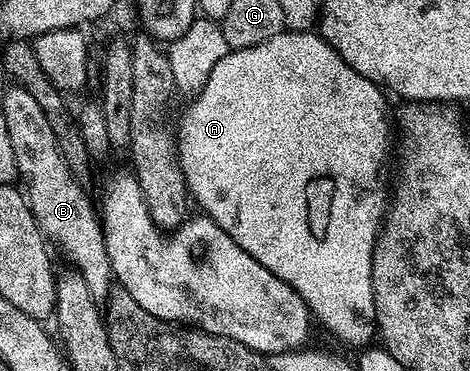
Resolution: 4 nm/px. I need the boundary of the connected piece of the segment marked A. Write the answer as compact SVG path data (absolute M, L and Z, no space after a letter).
M286 29L286 30L284 30L284 31L282 31L282 32L281 32L281 34L280 34L280 35L276 35L276 36L275 36L275 37L271 37L271 38L270 38L270 39L268 39L268 40L267 40L267 41L263 41L263 42L262 42L262 43L260 43L260 44L259 44L259 45L255 45L255 46L254 46L254 47L244 47L244 48L243 48L243 49L239 49L239 50L238 50L238 51L234 51L234 50L230 50L230 52L229 52L229 54L228 54L228 55L226 55L226 56L225 56L225 57L223 57L223 59L222 59L222 60L221 60L221 61L219 61L219 63L218 63L218 64L217 64L217 65L215 65L215 67L214 67L214 68L213 68L213 69L211 69L211 73L210 73L210 77L209 77L209 80L208 80L208 81L207 81L207 82L206 82L206 84L205 84L205 85L203 85L203 87L202 87L202 89L201 89L201 91L199 91L199 92L198 92L198 93L197 93L197 94L194 94L194 95L193 95L193 96L192 96L192 99L191 99L191 101L193 101L193 104L191 104L191 105L190 105L190 107L189 107L189 108L187 108L187 109L186 109L186 111L185 111L185 116L183 116L183 117L182 117L182 119L181 119L181 124L179 124L179 125L178 125L178 124L176 124L176 127L175 127L175 134L176 134L176 136L177 136L177 160L179 160L179 162L180 162L180 163L181 163L181 168L182 168L182 169L183 169L183 173L184 173L184 174L185 174L185 184L187 184L187 185L188 185L188 187L189 187L189 194L190 194L190 196L192 196L192 198L193 198L193 199L194 199L194 200L195 200L195 203L196 203L196 206L197 206L197 203L198 203L198 205L199 205L199 206L201 206L201 207L198 207L198 208L200 208L200 210L201 210L201 211L202 211L202 212L204 212L204 214L206 214L206 215L208 215L208 216L209 216L209 218L211 218L211 219L213 219L213 220L214 220L214 221L215 221L215 225L219 225L219 229L223 229L223 233L227 233L227 237L231 237L231 241L235 241L235 245L239 245L239 246L240 246L240 247L241 247L241 248L242 248L242 249L243 249L243 250L245 250L245 251L246 251L246 252L247 252L247 253L251 253L251 257L255 257L255 261L259 261L259 265L263 265L263 269L271 269L271 273L275 273L275 277L279 277L279 281L283 281L283 282L284 282L284 283L286 283L286 284L287 284L287 285L291 285L291 289L295 289L295 293L299 293L299 297L303 297L303 301L304 301L304 302L305 302L305 303L306 303L306 304L307 304L307 305L308 305L308 306L309 306L309 314L310 314L310 316L312 316L312 318L313 318L313 319L314 319L314 320L316 320L316 322L317 322L317 319L318 319L318 321L319 321L319 322L321 322L321 323L322 323L322 325L323 325L323 326L325 326L325 327L326 327L326 329L327 329L327 330L329 330L329 331L330 331L330 333L331 333L331 334L333 334L333 335L334 335L334 337L335 337L335 338L337 338L337 339L342 339L342 341L343 341L343 342L345 342L345 343L350 343L350 345L351 345L351 346L353 346L353 347L357 347L357 348L356 348L356 349L361 349L361 348L364 348L364 347L365 347L365 346L366 346L366 345L369 345L369 344L372 344L372 343L373 343L373 342L374 342L374 339L375 339L375 324L376 324L376 321L377 321L377 318L376 318L376 317L375 317L375 301L374 301L374 300L373 300L373 282L372 282L372 281L371 281L371 265L372 265L372 264L373 264L373 250L374 250L374 249L375 249L375 245L376 245L376 244L377 244L377 235L378 235L378 233L380 233L380 232L381 232L381 225L382 225L382 222L383 222L383 220L384 220L384 218L385 218L385 212L386 212L386 210L387 210L387 204L388 204L388 202L389 202L389 200L390 200L390 198L391 198L391 191L390 191L390 188L389 188L389 187L388 187L388 186L387 186L387 179L386 179L386 183L385 183L385 162L387 162L387 161L388 161L388 159L389 159L389 146L391 146L391 145L392 145L392 143L393 143L393 146L394 146L394 143L395 143L395 127L394 127L394 124L393 124L393 123L392 123L392 122L391 122L391 111L390 111L390 115L389 115L389 107L388 107L388 105L387 105L387 104L385 104L385 98L387 98L387 95L386 95L386 92L385 92L385 91L384 91L384 90L382 90L382 88L380 88L380 87L378 87L378 86L377 86L377 84L375 84L375 83L373 83L373 82L371 82L371 81L370 81L370 80L369 80L369 79L368 79L368 78L367 78L367 77L363 77L363 76L362 76L362 75L360 75L360 74L359 74L359 73L355 73L355 69L351 69L351 65L347 65L347 61L343 61L343 57L339 57L339 53L335 53L335 49L331 49L331 45L330 45L330 44L329 44L329 42L328 42L328 41L327 41L327 40L326 40L326 39L323 39L323 38L321 38L321 36L320 36L320 34L317 34L317 33L314 33L314 32L313 32L313 31L290 31L290 30L288 30L288 29Z

